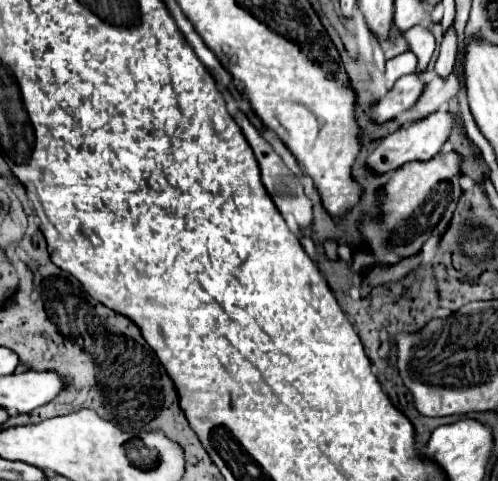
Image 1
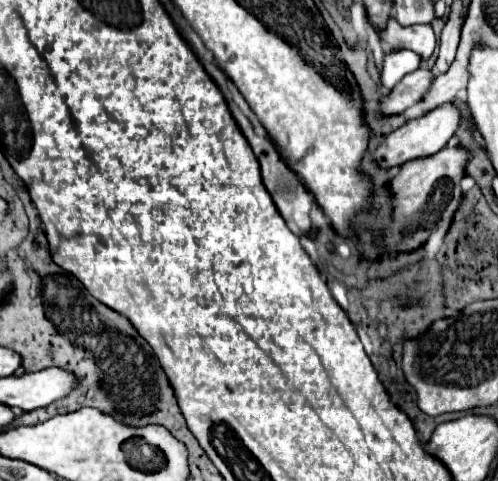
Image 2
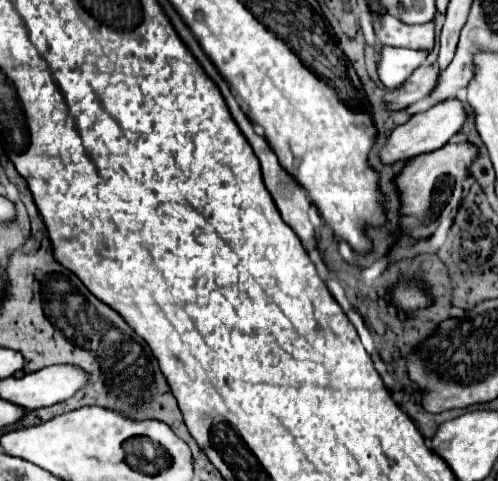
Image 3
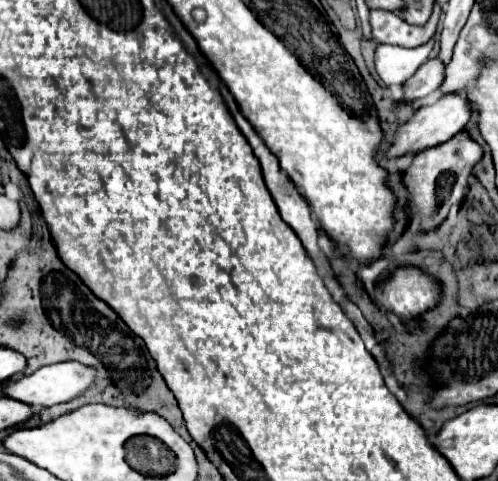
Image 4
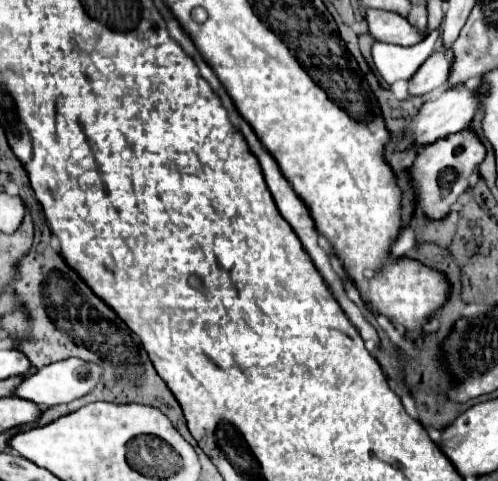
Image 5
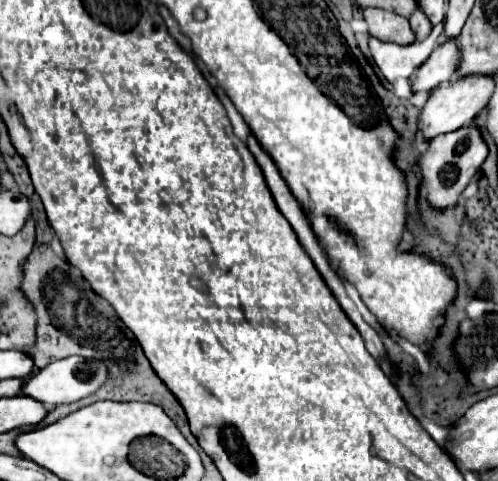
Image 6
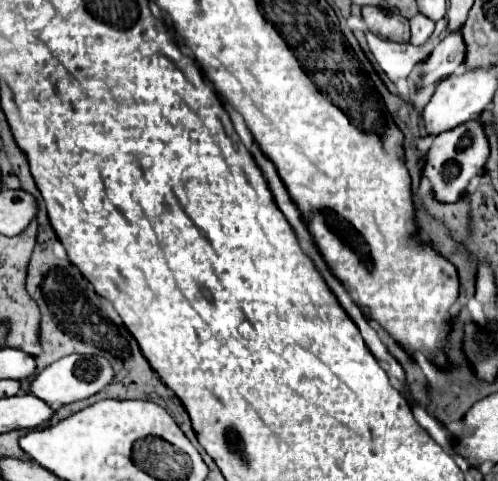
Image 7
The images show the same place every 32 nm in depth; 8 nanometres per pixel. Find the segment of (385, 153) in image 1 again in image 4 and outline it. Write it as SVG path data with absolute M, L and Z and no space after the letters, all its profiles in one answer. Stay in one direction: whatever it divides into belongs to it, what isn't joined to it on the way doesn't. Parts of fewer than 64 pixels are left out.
M450 92L448 96L442 94L434 104L428 104L428 106L416 110L416 114L408 120L408 124L398 128L388 156L402 156L408 152L420 152L428 146L436 146L436 144L452 138L454 134L464 130L472 112L474 112L474 104L470 102L470 98L466 94L460 94L460 92Z

